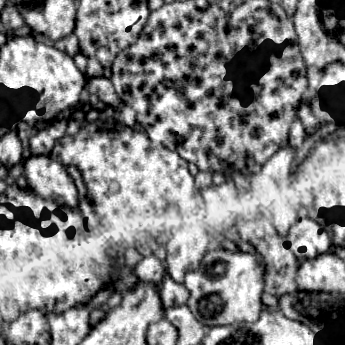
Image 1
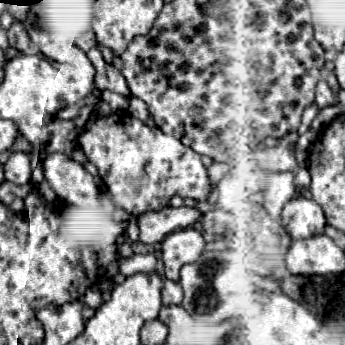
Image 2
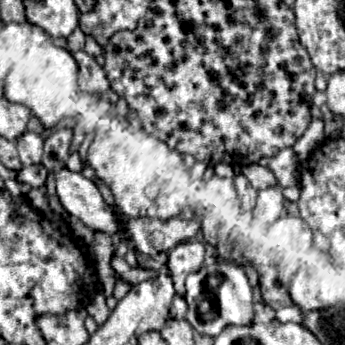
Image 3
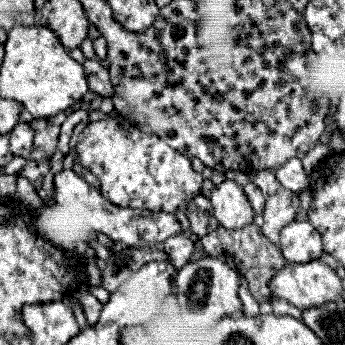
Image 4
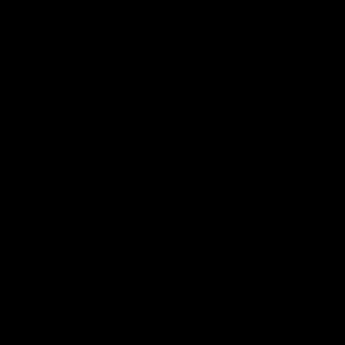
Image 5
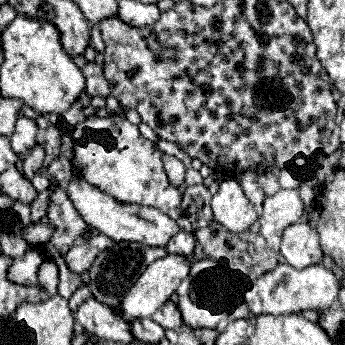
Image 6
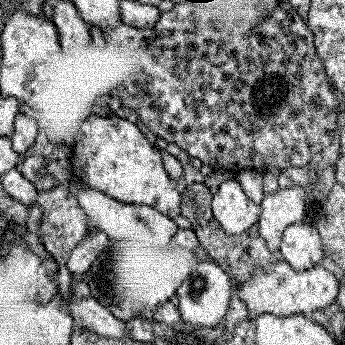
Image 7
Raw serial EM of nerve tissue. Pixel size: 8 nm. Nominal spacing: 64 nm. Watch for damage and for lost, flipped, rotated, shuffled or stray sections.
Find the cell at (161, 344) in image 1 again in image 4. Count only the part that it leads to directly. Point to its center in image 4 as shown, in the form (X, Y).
(135, 338)

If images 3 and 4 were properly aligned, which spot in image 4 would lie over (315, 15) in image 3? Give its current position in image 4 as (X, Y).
(324, 21)

